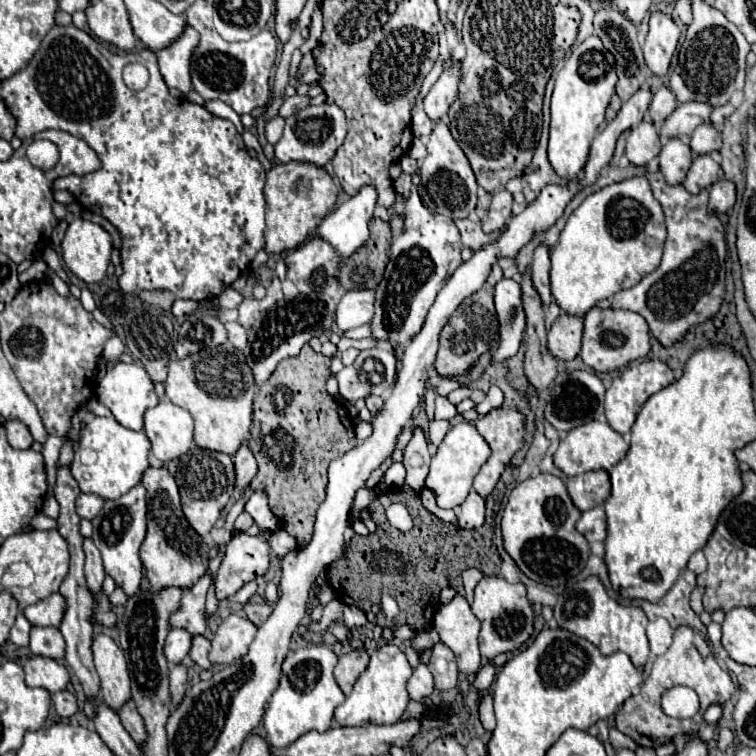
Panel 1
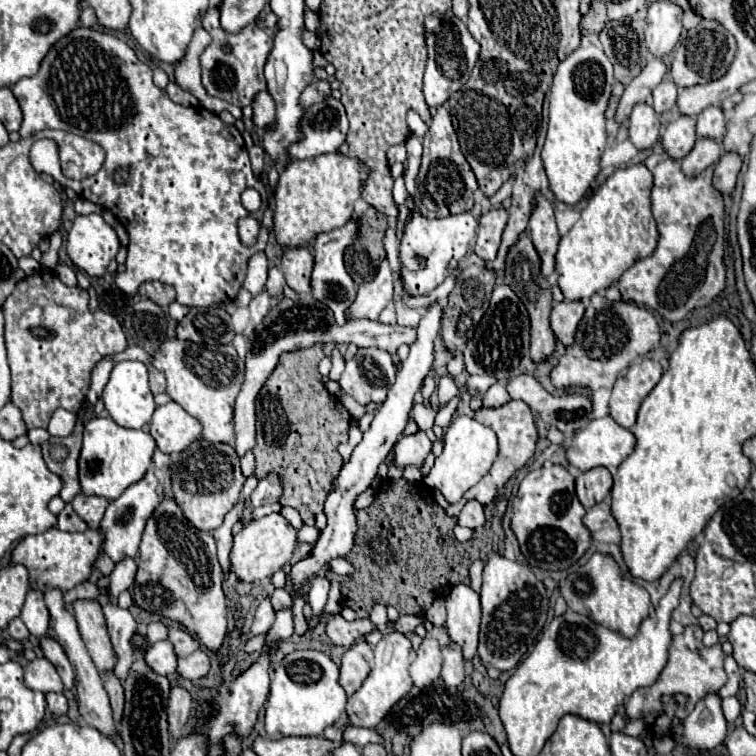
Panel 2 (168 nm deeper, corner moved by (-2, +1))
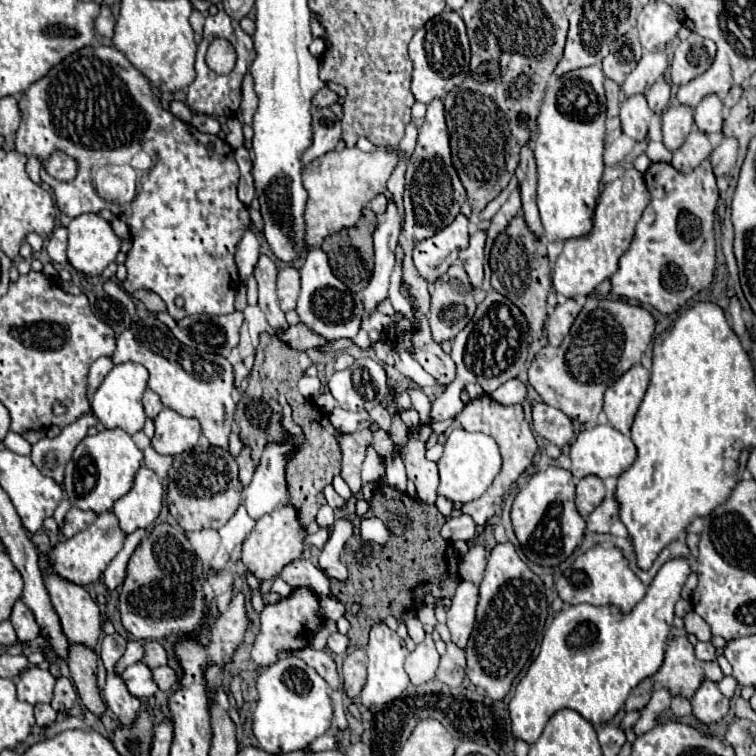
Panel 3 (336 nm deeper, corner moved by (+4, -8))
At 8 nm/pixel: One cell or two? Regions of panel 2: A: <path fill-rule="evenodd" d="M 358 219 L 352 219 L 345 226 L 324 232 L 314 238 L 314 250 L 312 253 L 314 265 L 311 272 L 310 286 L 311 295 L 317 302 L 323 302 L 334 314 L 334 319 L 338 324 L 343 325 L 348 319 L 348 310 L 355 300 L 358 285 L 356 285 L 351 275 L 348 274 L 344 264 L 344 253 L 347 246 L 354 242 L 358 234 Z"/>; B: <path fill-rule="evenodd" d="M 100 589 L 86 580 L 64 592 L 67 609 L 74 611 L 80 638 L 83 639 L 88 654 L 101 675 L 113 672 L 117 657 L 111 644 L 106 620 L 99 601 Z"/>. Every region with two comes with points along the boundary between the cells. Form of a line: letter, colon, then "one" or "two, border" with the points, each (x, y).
A: one
B: two, border (95, 599), (80, 598), (72, 604), (71, 609)

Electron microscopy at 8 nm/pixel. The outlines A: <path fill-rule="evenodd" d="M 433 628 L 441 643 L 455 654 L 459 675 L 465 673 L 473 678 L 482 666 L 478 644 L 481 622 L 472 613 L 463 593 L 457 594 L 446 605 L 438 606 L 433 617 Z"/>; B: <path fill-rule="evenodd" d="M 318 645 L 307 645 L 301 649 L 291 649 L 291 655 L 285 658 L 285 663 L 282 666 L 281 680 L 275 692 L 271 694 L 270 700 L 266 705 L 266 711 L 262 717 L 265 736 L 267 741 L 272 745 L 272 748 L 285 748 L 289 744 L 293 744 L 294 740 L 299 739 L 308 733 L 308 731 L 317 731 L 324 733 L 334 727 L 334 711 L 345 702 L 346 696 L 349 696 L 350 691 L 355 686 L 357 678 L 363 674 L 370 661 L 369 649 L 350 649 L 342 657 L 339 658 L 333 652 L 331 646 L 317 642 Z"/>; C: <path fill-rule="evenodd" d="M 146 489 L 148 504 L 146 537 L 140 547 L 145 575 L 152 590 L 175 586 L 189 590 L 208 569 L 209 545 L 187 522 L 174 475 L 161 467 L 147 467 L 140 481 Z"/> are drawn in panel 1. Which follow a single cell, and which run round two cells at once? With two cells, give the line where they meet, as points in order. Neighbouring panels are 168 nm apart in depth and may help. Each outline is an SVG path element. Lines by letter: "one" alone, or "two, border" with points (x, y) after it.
A: one
B: two, border (340, 658), (333, 669), (333, 675), (336, 684), (346, 695)
C: one

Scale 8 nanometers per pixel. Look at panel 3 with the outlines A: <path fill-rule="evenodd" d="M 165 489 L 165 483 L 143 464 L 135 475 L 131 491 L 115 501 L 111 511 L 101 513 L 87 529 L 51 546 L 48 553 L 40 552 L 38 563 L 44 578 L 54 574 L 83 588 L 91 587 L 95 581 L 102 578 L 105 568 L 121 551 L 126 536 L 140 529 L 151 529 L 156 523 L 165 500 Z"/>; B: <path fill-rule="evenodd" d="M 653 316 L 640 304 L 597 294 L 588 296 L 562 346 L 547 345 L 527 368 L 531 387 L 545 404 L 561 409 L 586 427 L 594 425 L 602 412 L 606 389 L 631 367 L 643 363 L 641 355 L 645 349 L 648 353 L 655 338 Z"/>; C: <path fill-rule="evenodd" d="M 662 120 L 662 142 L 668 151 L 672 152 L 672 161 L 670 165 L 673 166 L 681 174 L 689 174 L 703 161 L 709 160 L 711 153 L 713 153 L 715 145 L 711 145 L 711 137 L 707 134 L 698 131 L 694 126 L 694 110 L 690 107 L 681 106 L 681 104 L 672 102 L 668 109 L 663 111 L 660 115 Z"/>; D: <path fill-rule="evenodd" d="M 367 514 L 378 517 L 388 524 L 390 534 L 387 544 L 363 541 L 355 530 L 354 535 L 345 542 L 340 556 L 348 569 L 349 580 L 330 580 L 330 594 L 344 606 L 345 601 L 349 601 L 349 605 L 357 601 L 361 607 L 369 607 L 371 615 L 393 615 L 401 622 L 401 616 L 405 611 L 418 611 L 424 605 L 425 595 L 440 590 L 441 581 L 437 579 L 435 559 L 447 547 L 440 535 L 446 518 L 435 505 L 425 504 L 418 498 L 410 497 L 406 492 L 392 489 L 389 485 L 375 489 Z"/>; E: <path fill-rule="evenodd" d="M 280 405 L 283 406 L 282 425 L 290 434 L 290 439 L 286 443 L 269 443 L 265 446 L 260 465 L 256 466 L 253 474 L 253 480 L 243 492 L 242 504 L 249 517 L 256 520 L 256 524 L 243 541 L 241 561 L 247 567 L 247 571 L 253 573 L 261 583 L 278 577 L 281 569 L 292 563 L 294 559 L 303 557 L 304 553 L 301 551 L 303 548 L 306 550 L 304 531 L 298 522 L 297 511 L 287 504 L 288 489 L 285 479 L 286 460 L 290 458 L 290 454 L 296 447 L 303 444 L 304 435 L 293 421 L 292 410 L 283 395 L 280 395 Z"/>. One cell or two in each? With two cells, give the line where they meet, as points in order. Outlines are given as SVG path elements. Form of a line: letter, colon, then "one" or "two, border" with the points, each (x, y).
A: two, border (110, 511), (116, 516), (117, 525), (126, 535)
B: one
C: two, border (694, 127), (688, 133), (681, 146), (672, 152)
D: one
E: two, border (286, 504), (280, 509), (272, 510), (256, 520)

